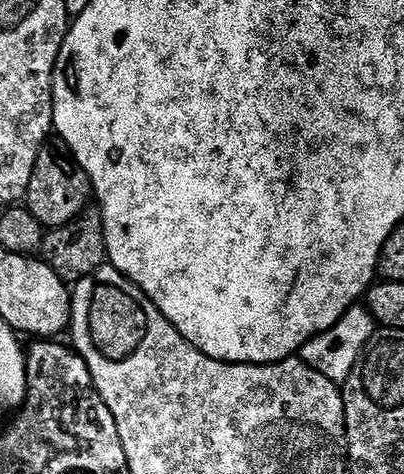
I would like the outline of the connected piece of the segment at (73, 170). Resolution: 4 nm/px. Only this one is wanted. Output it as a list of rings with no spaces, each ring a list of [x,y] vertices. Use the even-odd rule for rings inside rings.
[[[59,137],[45,139],[38,149],[34,173],[30,177],[30,189],[26,196],[29,213],[46,229],[61,227],[84,214],[92,198],[92,183],[72,156],[72,150]]]

